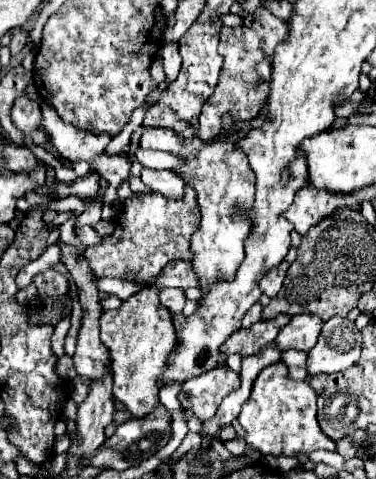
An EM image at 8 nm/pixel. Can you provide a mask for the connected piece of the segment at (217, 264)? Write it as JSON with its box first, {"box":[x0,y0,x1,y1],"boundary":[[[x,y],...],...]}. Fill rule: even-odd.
{"box":[141,125,255,293],"boundary":[[[141,125],[141,149],[159,149],[159,151],[171,151],[175,155],[181,155],[187,159],[187,163],[177,165],[173,171],[185,179],[189,187],[197,191],[197,203],[201,209],[201,225],[191,237],[191,265],[199,279],[201,293],[209,293],[209,287],[221,281],[233,281],[237,275],[237,269],[243,261],[243,249],[245,249],[245,237],[249,237],[251,221],[249,211],[255,201],[255,177],[253,169],[249,169],[245,153],[237,151],[233,145],[237,137],[231,137],[227,141],[219,141],[213,145],[201,143],[197,137],[185,139],[173,133],[167,127],[147,127]]]}

